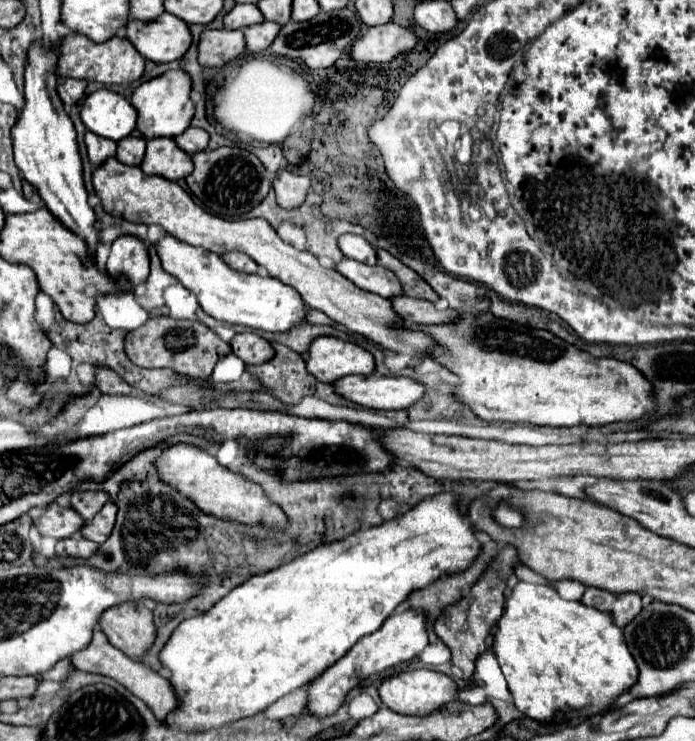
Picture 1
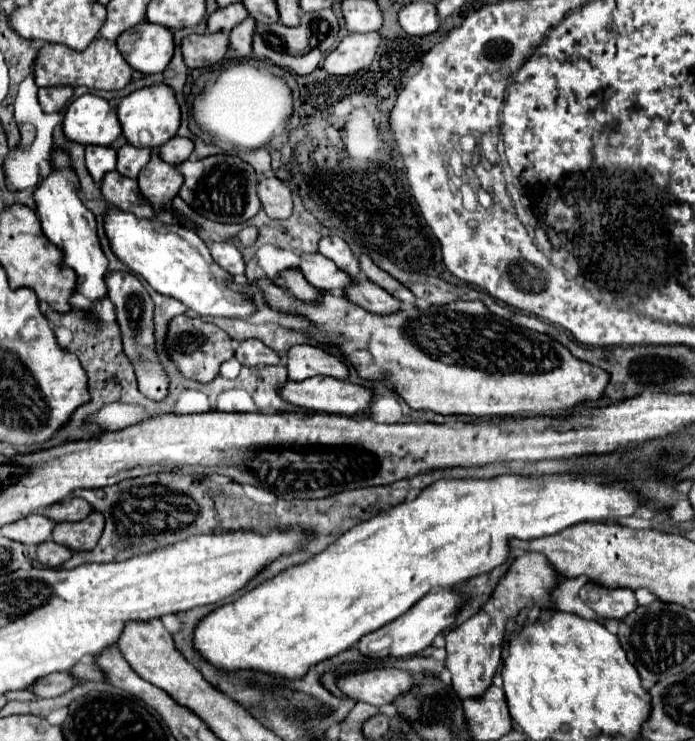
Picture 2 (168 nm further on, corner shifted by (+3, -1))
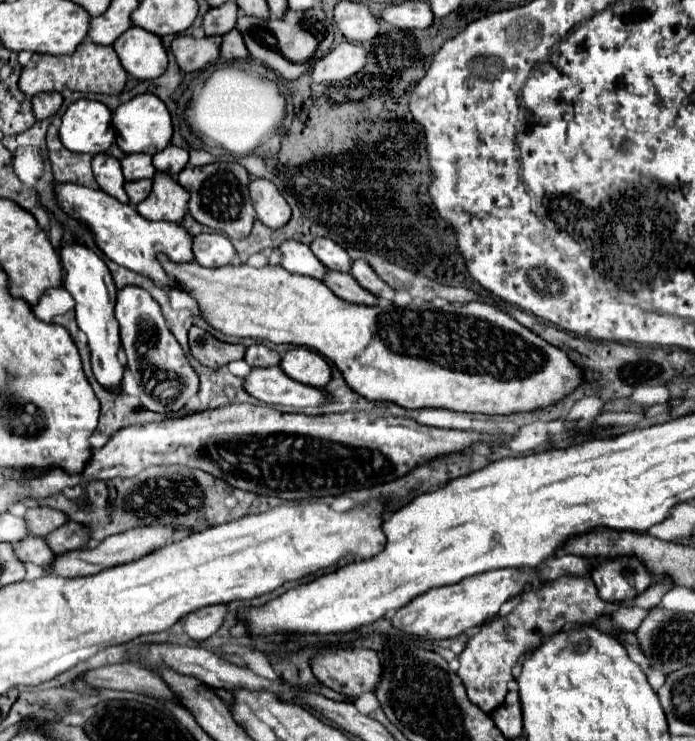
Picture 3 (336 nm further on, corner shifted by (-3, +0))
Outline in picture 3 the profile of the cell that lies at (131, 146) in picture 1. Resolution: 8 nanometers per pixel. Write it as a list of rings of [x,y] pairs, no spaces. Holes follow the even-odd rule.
[[[126,154],[122,160],[122,170],[126,180],[140,180],[140,178],[152,178],[154,176],[154,164],[150,154]]]

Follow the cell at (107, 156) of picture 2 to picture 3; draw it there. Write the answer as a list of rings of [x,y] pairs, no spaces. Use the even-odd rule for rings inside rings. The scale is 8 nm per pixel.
[[[96,154],[92,158],[92,172],[96,182],[100,184],[100,190],[114,196],[120,202],[128,202],[124,192],[124,176],[120,162],[110,154]]]

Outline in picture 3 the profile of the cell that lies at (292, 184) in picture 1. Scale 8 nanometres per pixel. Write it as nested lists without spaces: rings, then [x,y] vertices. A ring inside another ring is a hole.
[[[264,178],[252,180],[250,196],[256,208],[256,216],[262,224],[270,228],[282,228],[290,220],[292,210],[288,202],[278,192],[276,184],[272,184],[270,180],[264,180]]]

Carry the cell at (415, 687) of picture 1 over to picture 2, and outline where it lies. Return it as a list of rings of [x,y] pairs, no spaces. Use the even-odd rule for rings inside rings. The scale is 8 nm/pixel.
[[[370,669],[346,673],[336,679],[336,685],[342,693],[346,693],[354,701],[364,701],[376,707],[392,703],[396,695],[408,691],[412,687],[414,677],[402,669]]]

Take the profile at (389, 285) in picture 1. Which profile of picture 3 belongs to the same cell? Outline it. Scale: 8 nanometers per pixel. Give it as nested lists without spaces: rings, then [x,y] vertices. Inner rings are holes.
[[[288,240],[280,246],[284,258],[282,258],[282,268],[286,268],[292,274],[302,274],[302,276],[312,276],[322,280],[328,274],[328,268],[314,258],[314,252],[310,250],[310,246],[296,242],[296,240]]]

